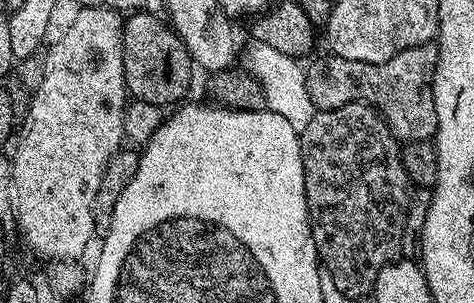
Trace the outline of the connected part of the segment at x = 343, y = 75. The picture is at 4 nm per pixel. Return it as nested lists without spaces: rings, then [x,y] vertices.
[[[421,44],[398,52],[385,63],[362,63],[328,54],[306,68],[306,87],[316,110],[335,110],[349,102],[363,101],[374,106],[400,143],[434,138],[437,127],[432,80],[435,77],[439,49],[436,44]]]

